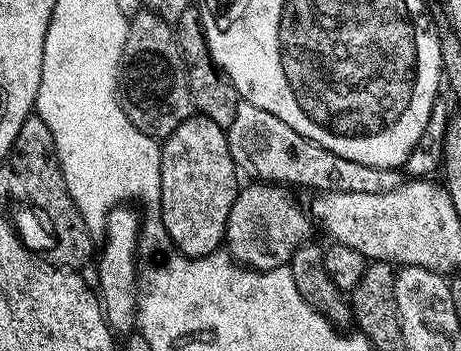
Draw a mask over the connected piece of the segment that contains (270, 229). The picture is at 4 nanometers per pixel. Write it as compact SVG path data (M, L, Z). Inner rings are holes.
M256 183L258 184L246 189L242 188L229 208L225 222L224 246L225 249L228 248L227 253L235 263L253 271L268 271L289 263L296 249L296 238L306 238L306 222L297 206L282 197L285 192L283 187ZM236 208L244 208L242 222L237 222L239 215Z

